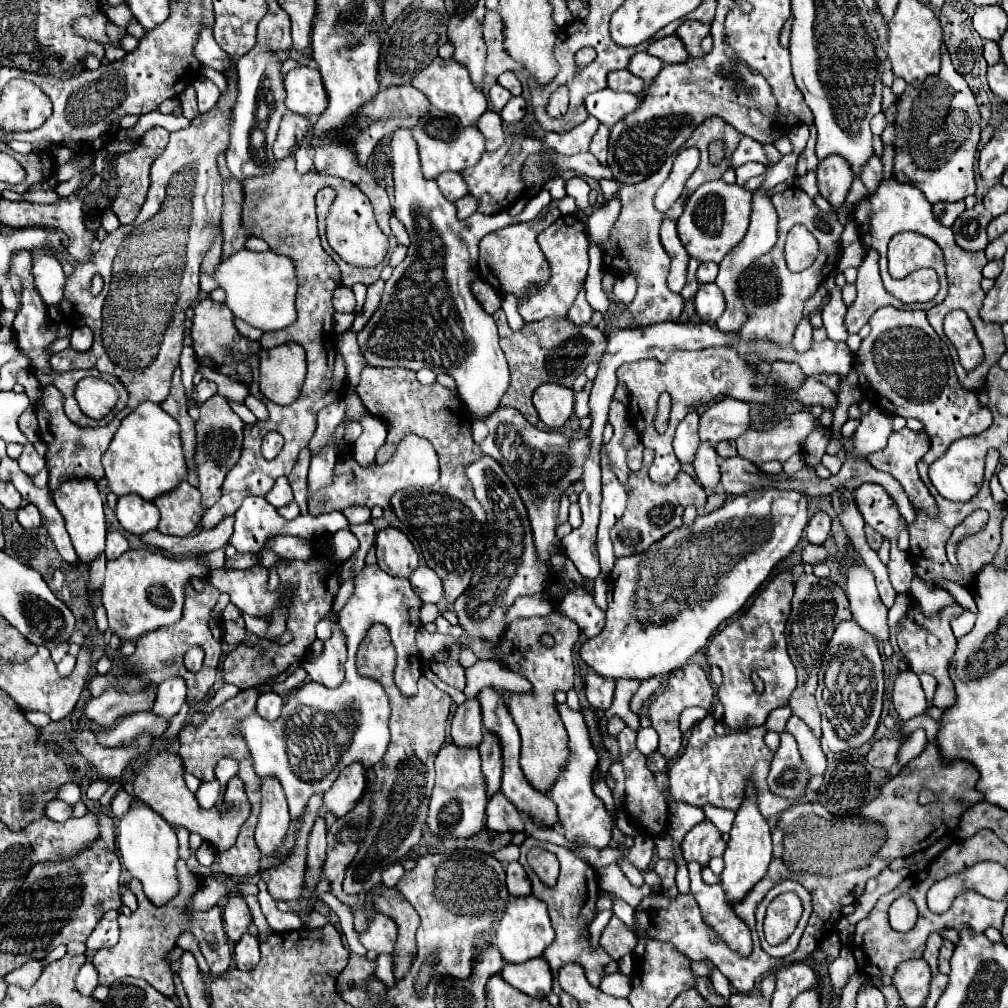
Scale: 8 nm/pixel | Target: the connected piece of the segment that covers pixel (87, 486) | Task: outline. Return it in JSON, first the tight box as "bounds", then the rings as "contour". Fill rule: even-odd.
{"bounds":[54,477,106,563],"contour":[[[74,477],[60,483],[54,491],[54,503],[66,519],[66,529],[70,533],[72,545],[82,563],[94,561],[104,551],[106,541],[106,521],[104,521],[104,505],[100,499],[100,491],[94,479],[90,477]]]}

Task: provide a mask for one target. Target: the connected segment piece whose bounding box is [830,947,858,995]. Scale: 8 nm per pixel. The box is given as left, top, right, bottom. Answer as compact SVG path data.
M842 947L840 957L838 957L834 963L830 963L830 977L832 977L834 995L838 995L838 993L844 989L844 985L848 983L850 975L852 975L856 969L858 969L858 965L856 965L856 959L854 959L850 947Z

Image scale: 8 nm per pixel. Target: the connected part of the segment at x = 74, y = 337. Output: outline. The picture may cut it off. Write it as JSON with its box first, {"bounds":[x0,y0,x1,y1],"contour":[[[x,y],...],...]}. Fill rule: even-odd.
{"bounds":[70,327,92,351],"contour":[[[76,327],[70,335],[70,347],[76,351],[88,351],[92,347],[92,331],[90,327]]]}

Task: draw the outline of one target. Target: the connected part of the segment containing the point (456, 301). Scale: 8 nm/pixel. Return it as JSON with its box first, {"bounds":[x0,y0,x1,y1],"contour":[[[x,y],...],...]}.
{"bounds":[358,129,551,419],"contour":[[[396,129],[392,135],[392,167],[394,167],[394,215],[400,219],[400,223],[406,227],[412,243],[408,245],[406,259],[394,267],[392,277],[386,281],[382,301],[372,315],[372,319],[366,323],[362,331],[358,331],[358,345],[362,351],[362,357],[366,359],[366,365],[370,367],[404,367],[410,371],[420,371],[422,367],[432,369],[434,373],[448,373],[456,379],[458,393],[464,399],[464,403],[470,407],[470,411],[484,419],[490,415],[502,399],[502,393],[510,385],[510,371],[504,359],[504,353],[498,343],[498,329],[482,305],[478,303],[476,295],[472,293],[472,283],[478,279],[478,243],[484,235],[500,229],[502,225],[510,223],[527,222],[534,219],[544,207],[551,202],[548,191],[541,190],[537,196],[530,199],[524,211],[516,217],[510,217],[508,213],[496,213],[496,215],[482,215],[474,213],[462,221],[456,217],[456,205],[448,201],[438,185],[428,185],[428,179],[424,179],[420,171],[420,159],[416,141],[412,139],[412,133],[408,129]]]}

